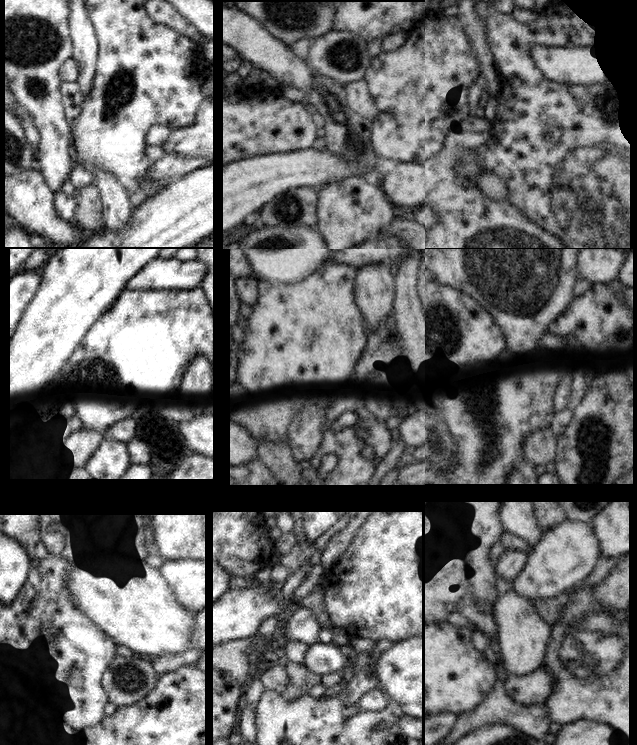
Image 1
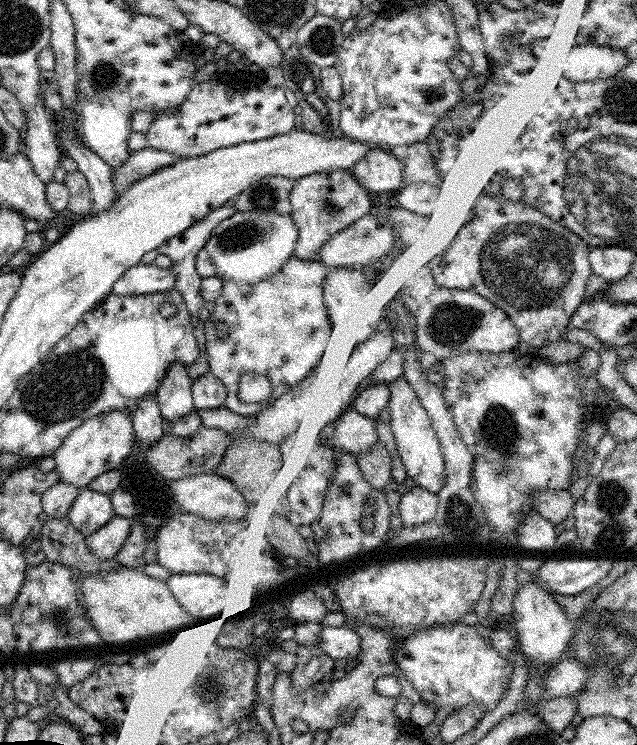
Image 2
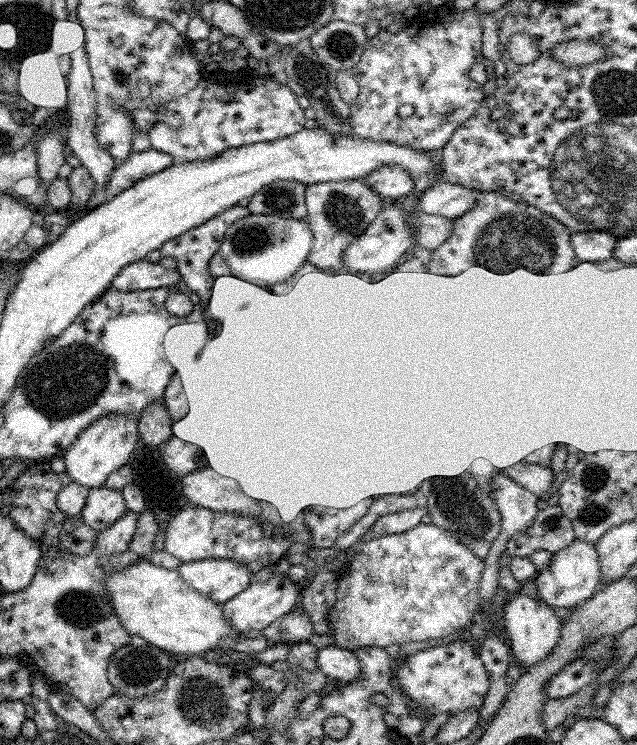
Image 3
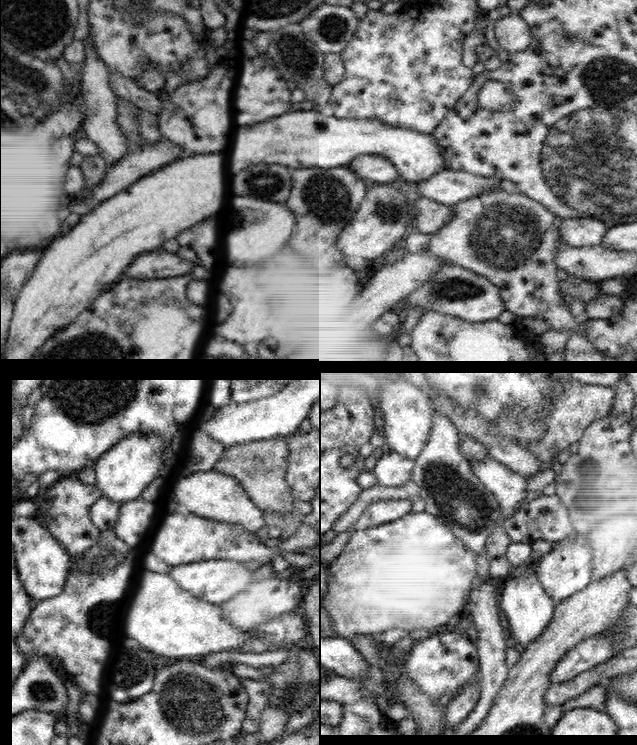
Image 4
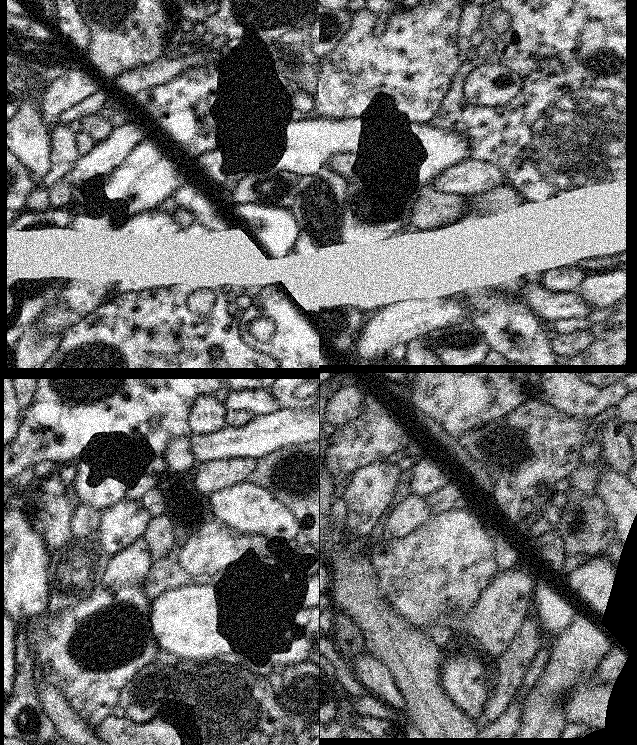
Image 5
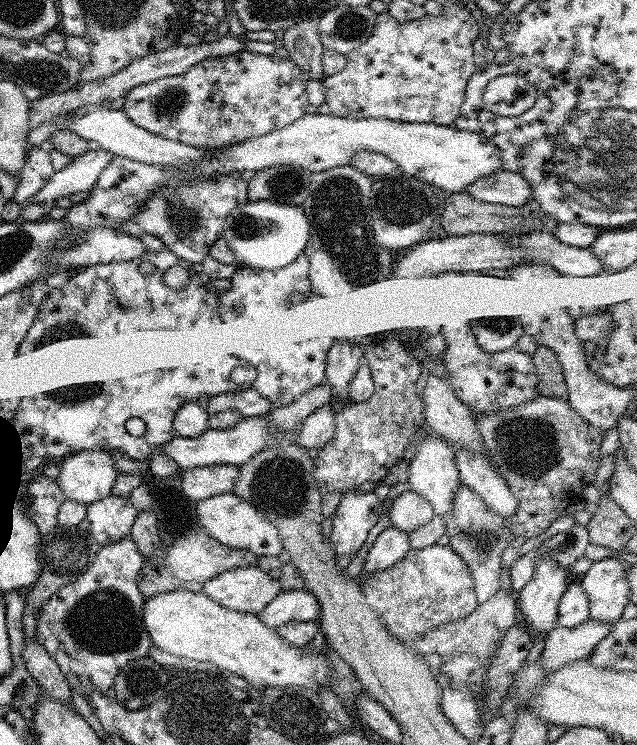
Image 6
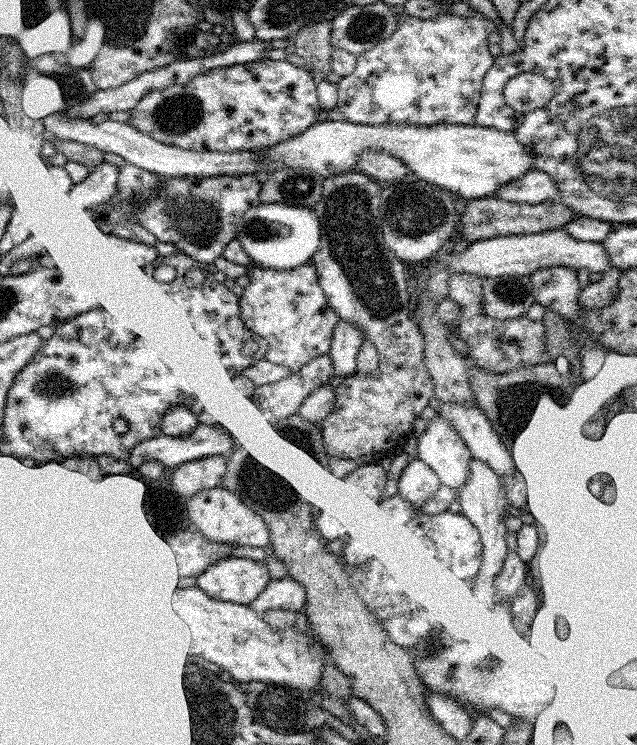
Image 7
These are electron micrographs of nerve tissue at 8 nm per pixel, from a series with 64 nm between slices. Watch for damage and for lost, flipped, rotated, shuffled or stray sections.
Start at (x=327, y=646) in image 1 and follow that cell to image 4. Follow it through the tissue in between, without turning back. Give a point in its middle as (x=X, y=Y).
(x=335, y=653)

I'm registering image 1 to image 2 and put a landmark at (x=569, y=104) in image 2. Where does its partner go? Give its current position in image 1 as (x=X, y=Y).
(x=554, y=105)

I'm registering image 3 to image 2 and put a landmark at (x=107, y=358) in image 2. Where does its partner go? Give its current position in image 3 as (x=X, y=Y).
(x=110, y=353)

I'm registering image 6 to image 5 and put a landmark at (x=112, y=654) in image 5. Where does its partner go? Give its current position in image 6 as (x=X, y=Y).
(x=102, y=637)

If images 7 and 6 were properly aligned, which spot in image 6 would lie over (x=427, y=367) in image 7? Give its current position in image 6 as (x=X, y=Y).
(x=422, y=395)

